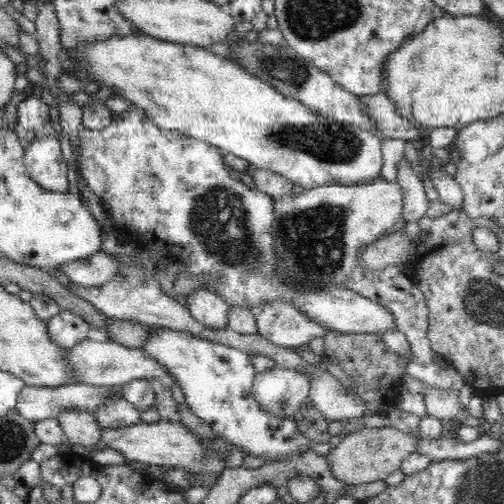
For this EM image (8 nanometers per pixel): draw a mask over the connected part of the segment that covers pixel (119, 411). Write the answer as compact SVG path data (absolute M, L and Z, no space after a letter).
M118 391L116 396L113 396L112 392L112 396L106 398L92 415L104 429L133 426L141 420L141 411L123 397L122 391Z

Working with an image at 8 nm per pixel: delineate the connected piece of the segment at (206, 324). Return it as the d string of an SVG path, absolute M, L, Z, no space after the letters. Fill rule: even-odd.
M196 290L187 296L188 308L192 319L209 331L219 331L228 324L230 307L220 296L208 290Z

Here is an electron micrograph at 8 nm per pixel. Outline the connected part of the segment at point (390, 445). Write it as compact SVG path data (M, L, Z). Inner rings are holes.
M390 426L383 428L364 428L353 434L344 434L341 441L332 448L329 463L338 480L350 485L368 484L385 480L396 470L401 469L402 461L417 451L419 436L402 432Z

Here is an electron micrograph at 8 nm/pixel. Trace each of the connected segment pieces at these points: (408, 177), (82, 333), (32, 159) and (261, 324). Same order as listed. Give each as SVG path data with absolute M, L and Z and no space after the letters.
M402 160L400 168L398 168L397 181L404 191L404 207L400 224L420 222L422 218L426 218L428 212L428 200L426 188L424 188L422 180L418 178L419 168L409 168L406 160Z
M61 310L46 321L52 344L63 349L72 348L78 342L86 340L89 327L89 321L70 311Z
M40 135L25 149L28 177L41 188L57 194L72 191L67 178L66 146L61 139Z
M284 301L268 302L254 317L256 332L276 346L300 350L316 336L323 337L329 332Z

